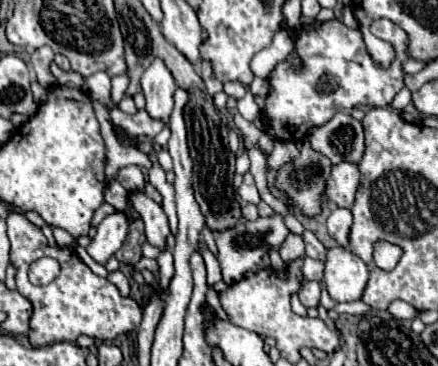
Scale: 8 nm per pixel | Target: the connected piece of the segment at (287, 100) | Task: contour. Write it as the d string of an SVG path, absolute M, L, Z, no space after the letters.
M335 18L323 22L317 30L301 30L293 52L303 60L305 70L297 74L289 68L289 60L283 60L267 78L269 94L263 110L267 134L277 140L303 140L309 128L329 122L335 112L345 112L355 106L389 106L395 94L405 86L405 72L401 64L409 60L409 36L401 26L385 18L373 22L373 34L391 42L397 50L397 58L387 70L373 64L359 28L347 28Z

